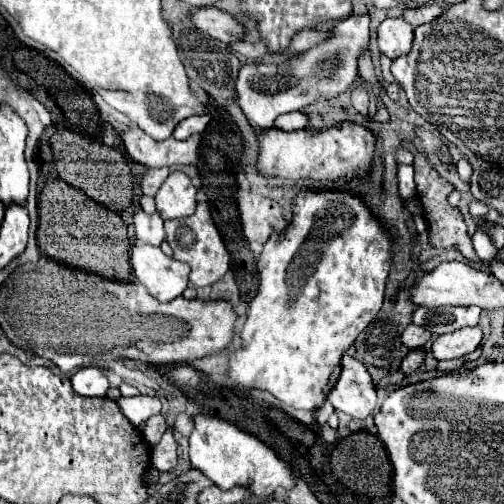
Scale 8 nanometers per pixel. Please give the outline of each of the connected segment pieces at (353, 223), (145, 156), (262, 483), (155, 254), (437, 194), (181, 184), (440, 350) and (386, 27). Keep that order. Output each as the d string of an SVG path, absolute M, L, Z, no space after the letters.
M302 189L302 191L298 191L296 197L292 199L292 219L290 219L290 223L286 225L284 231L272 233L272 237L264 243L264 249L260 253L260 259L258 259L260 287L258 287L258 295L250 301L248 317L246 317L244 329L240 333L242 349L232 353L232 359L230 359L230 373L228 373L230 383L232 385L242 385L246 389L250 389L250 387L266 389L266 391L270 391L272 395L276 395L278 399L282 399L284 403L288 403L296 409L318 409L326 401L328 393L332 391L332 385L336 385L336 381L338 381L340 359L342 359L344 351L376 319L376 313L382 307L384 287L386 287L388 275L390 275L392 265L394 265L394 247L396 245L398 245L396 227L388 227L384 221L380 221L372 213L368 203L362 199L362 195L350 193L350 191L340 191L340 189Z
M130 127L122 133L122 143L126 153L146 167L170 167L170 165L190 165L196 163L200 135L192 135L186 141L176 141L174 137L164 141L154 141L140 127Z
M206 415L194 419L194 429L190 433L190 463L220 489L244 485L256 497L268 497L294 485L288 465L266 443L218 417Z
M138 243L132 247L130 261L136 279L144 283L148 293L158 301L172 301L188 287L188 265L164 255L160 247Z
M404 143L408 149L412 149L414 153L414 173L416 173L416 185L418 185L418 197L420 197L420 203L424 207L424 217L428 221L428 227L430 227L430 243L432 247L440 247L440 249L448 249L448 247L456 247L464 257L468 257L470 261L478 261L474 249L472 249L472 241L470 237L466 235L466 225L462 223L462 215L456 207L450 207L446 203L446 197L454 191L454 187L440 179L438 173L432 169L432 165L426 161L424 153L416 151L410 143Z
M174 171L156 193L156 209L162 219L188 217L196 209L196 187L182 171Z
M474 325L468 329L458 329L456 333L440 335L432 343L430 351L436 359L456 359L456 357L464 357L472 353L474 349L478 349L480 341L482 341L482 329Z
M388 17L378 27L378 47L380 51L390 57L402 57L412 47L412 25L406 23L402 17Z

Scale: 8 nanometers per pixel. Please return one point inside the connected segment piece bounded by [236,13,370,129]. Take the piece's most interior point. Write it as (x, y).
(263, 92)

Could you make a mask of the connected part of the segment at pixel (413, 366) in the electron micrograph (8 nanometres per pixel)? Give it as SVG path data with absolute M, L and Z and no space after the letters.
M422 347L422 349L414 349L414 351L410 351L410 353L402 359L402 363L400 363L400 371L402 371L404 375L414 373L414 371L422 365L424 357L426 357L426 349L424 349L424 347Z

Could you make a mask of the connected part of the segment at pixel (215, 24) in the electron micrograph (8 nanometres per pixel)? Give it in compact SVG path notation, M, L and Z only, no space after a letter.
M202 7L198 11L194 11L192 15L192 23L196 25L196 29L208 33L210 37L224 41L224 43L232 43L238 41L244 33L242 25L226 11L216 9L216 7Z

